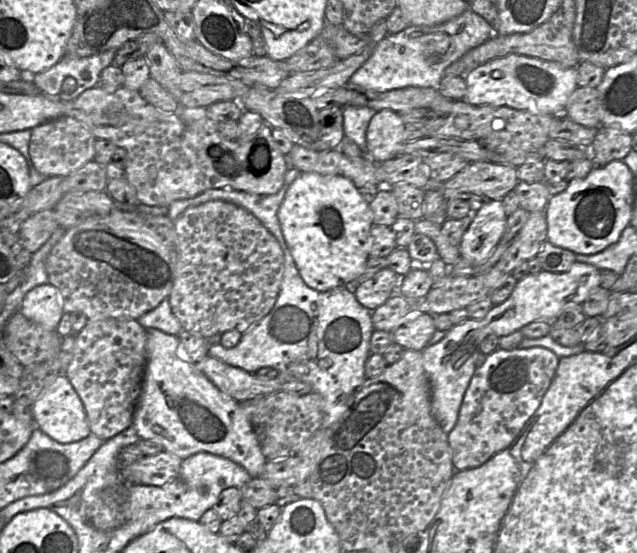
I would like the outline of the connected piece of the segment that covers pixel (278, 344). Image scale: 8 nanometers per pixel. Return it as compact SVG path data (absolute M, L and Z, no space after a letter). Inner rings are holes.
M296 168L287 170L283 186L275 194L256 195L231 188L208 189L194 197L172 202L167 215L174 221L189 207L222 200L249 211L277 239L284 255L284 271L274 306L243 333L235 347L224 348L218 337L214 338L208 355L249 373L256 373L262 367L272 367L278 371L276 379L281 384L291 380L309 384L312 391L324 398L325 415L321 428L328 428L341 418L348 400L366 380L364 367L370 355L370 339L374 331L373 311L358 302L352 285L320 292L307 286L301 278L278 220L278 210L284 196L300 173Z

